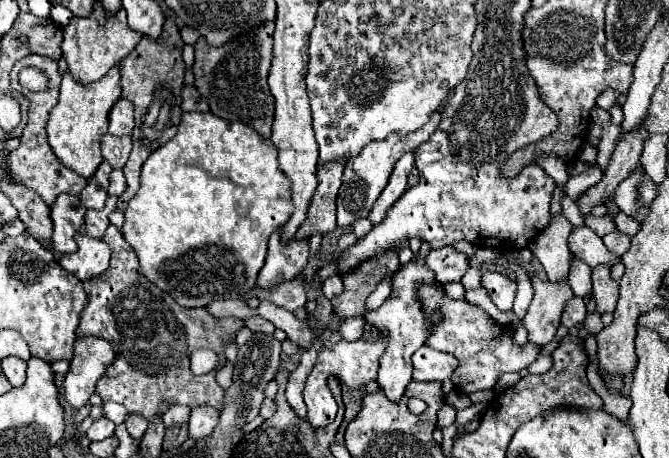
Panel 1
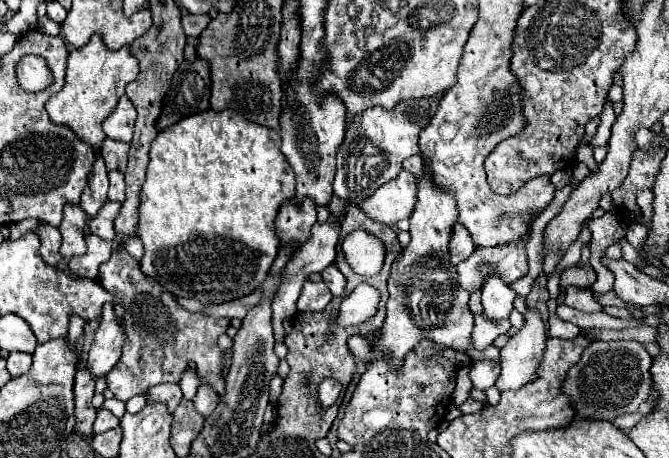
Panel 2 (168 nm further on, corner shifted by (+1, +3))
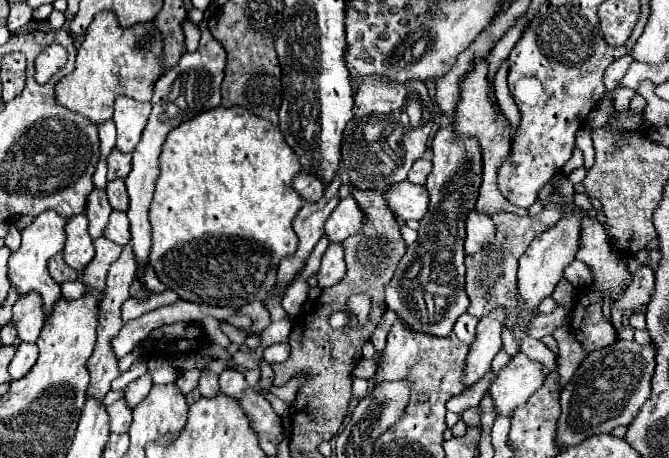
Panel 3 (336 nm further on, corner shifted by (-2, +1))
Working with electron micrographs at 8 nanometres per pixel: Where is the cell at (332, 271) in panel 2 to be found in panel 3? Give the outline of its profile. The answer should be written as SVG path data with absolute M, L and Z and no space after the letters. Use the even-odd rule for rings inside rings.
M330 243L324 257L322 257L322 263L320 263L320 269L316 273L316 279L318 279L318 287L320 289L326 289L326 287L332 287L334 283L338 283L342 279L342 275L346 273L346 263L344 263L344 249L340 243Z

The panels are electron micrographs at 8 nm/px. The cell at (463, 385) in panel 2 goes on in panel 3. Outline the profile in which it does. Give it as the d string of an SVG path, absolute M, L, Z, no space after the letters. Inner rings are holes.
M522 333L520 339L522 339L522 353L528 355L528 359L540 363L544 375L548 375L550 371L556 369L556 355L542 341L536 341L536 339L528 337L526 333Z

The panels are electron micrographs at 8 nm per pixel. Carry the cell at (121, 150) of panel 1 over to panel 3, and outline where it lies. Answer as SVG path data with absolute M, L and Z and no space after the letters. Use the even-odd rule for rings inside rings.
M112 149L112 153L106 159L106 163L108 163L108 181L128 177L130 167L132 167L130 161L132 161L130 153L120 153L118 149Z

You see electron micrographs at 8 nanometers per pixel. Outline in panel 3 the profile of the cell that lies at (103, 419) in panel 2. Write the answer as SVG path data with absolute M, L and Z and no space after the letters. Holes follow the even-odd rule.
M120 399L112 405L108 405L108 413L110 413L110 431L126 433L132 423L132 409L128 407L128 403L124 399Z

